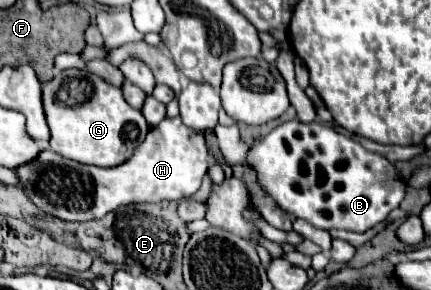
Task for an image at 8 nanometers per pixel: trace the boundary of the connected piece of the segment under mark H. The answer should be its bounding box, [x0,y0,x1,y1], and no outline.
[16,118,208,222]

